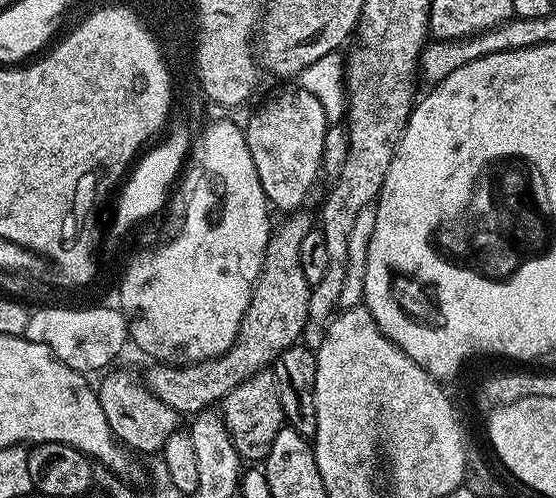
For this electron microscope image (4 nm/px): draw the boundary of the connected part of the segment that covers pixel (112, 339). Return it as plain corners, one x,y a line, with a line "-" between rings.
71,304
48,305
30,311
25,336
30,342
45,344
45,348
49,348
62,362
69,364
69,368
78,370
80,374
90,375
91,370
106,371
112,365
110,362
129,346
127,317
114,305
91,306
88,310
74,310
67,306

